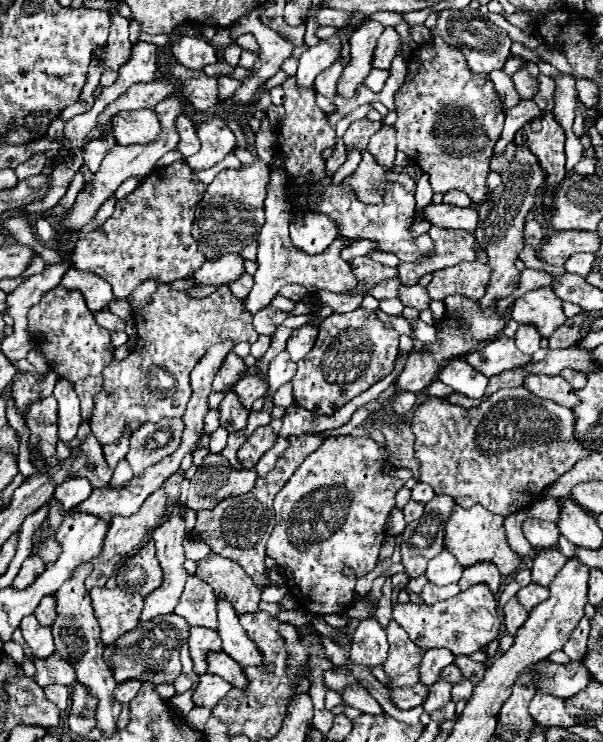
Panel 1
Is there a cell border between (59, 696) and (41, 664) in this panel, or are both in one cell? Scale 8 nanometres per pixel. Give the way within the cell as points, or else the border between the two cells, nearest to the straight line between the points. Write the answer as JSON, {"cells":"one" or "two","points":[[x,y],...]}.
{"cells":"two","points":[[43,688],[46,688],[48,685],[53,684],[63,685],[67,688],[70,688]]}

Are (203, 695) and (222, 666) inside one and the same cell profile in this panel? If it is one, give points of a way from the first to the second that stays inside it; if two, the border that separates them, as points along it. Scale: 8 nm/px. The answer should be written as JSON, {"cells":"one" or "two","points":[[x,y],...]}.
{"cells":"two","points":[[208,672],[213,673],[214,675],[217,675],[218,677],[225,679],[226,681],[229,681],[230,685],[232,685],[233,688]]}

